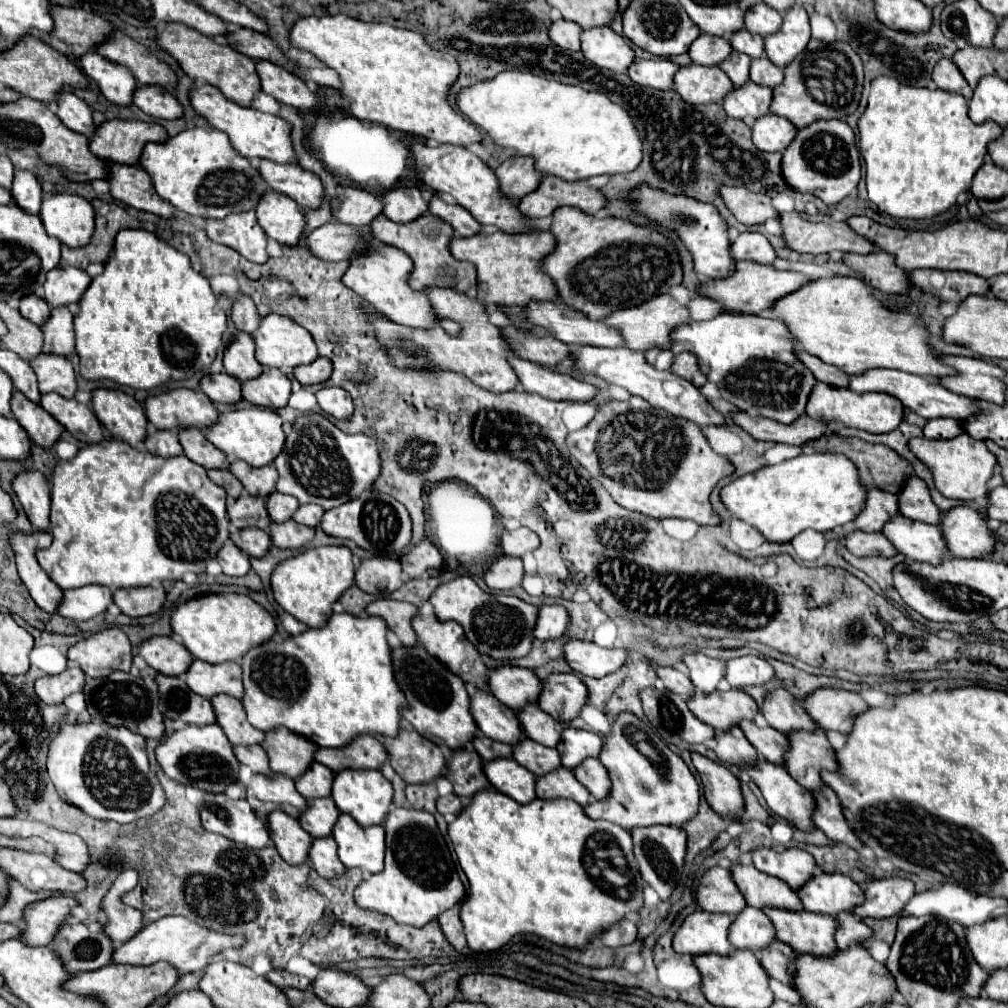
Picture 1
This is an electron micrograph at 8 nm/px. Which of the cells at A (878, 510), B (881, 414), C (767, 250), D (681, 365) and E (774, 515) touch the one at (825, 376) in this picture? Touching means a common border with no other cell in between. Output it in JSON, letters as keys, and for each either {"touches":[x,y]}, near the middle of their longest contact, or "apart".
{"A":"apart","B":{"touches":[832,384]},"C":"apart","D":"apart","E":"apart"}

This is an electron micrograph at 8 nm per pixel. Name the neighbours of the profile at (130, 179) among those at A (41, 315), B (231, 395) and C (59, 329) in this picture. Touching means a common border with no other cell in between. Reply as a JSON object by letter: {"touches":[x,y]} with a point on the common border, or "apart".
{"A":"apart","B":"apart","C":"apart"}

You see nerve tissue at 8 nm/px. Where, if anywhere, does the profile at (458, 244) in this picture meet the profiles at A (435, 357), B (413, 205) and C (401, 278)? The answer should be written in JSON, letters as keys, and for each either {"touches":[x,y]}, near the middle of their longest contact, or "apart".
{"A":{"touches":[482,304]},"B":"apart","C":"apart"}

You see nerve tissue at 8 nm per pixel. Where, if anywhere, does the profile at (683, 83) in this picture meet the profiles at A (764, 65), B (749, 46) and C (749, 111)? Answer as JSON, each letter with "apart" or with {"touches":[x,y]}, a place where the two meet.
{"A":"apart","B":"apart","C":{"touches":[727,94]}}

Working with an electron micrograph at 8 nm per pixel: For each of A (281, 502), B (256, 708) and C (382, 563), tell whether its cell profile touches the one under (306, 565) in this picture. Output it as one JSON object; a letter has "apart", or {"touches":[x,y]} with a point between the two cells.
{"A":"apart","B":{"touches":[323,623]},"C":{"touches":[353,573]}}

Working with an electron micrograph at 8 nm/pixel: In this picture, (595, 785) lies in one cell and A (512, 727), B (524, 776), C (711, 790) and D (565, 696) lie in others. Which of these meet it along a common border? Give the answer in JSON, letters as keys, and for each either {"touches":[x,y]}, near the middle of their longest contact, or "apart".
{"A":"apart","B":"apart","C":"apart","D":"apart"}

